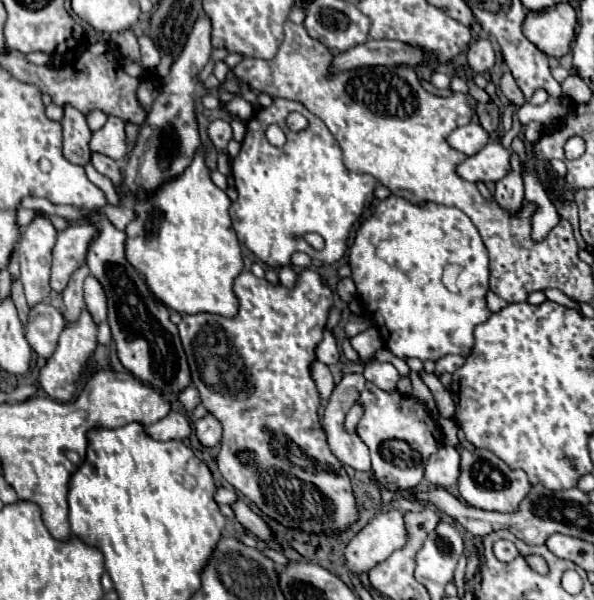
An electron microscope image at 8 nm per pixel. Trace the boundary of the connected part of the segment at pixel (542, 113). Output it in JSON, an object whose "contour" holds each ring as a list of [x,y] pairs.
{"contour":[[[549,97],[543,105],[535,107],[531,103],[525,103],[519,111],[517,111],[517,117],[519,117],[519,123],[521,125],[527,125],[529,121],[537,121],[541,125],[557,125],[561,123],[567,113],[571,111],[571,105],[563,99],[553,99]]]}

